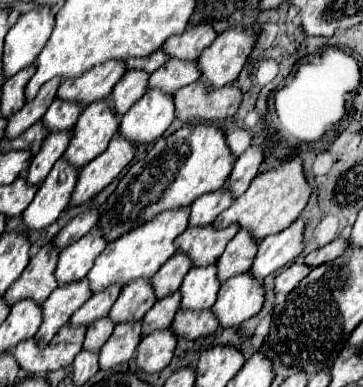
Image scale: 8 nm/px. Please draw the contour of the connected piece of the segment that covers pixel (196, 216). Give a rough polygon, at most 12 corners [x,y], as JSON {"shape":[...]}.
{"shape":[[226,189],[192,203],[188,227],[208,227],[232,197]]}

